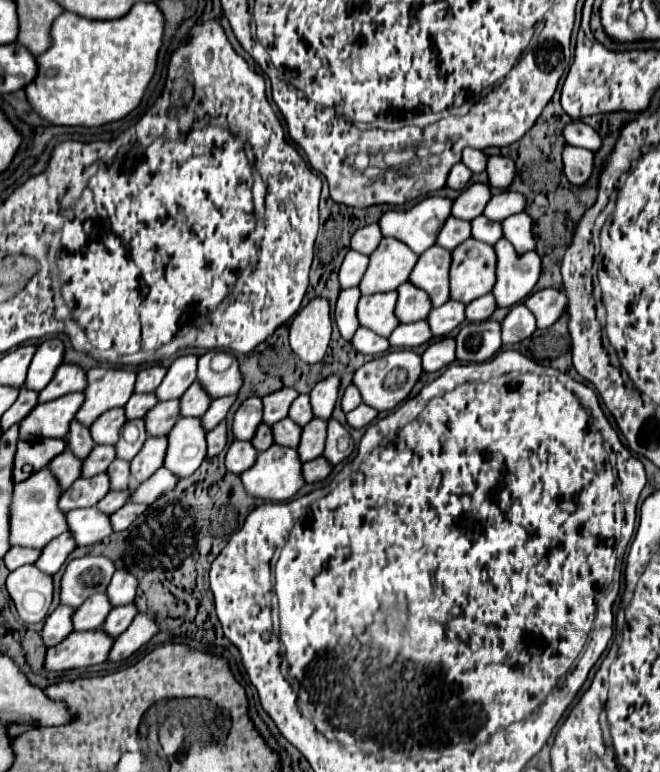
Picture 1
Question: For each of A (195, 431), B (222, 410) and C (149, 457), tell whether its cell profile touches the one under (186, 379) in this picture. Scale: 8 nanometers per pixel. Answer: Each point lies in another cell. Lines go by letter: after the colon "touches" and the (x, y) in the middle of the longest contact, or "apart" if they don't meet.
A: apart
B: apart
C: apart

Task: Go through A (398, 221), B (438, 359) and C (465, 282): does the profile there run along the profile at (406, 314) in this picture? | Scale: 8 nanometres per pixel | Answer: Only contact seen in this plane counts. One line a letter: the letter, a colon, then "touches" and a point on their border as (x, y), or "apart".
A: apart
B: apart
C: apart

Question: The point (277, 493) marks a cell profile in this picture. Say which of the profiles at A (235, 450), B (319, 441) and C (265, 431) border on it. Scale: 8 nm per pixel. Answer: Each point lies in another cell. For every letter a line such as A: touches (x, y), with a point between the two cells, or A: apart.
A: touches (253, 465)
B: touches (299, 455)
C: touches (267, 449)

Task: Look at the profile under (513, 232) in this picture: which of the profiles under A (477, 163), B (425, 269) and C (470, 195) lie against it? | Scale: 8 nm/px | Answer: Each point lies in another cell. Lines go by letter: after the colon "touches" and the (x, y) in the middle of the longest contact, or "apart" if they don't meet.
A: apart
B: apart
C: apart

